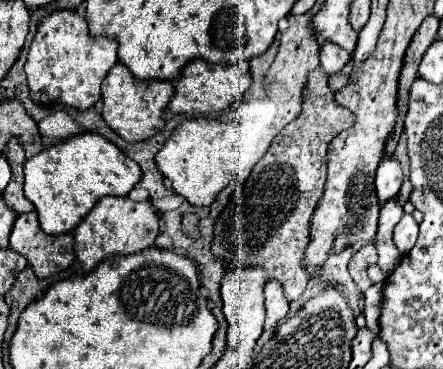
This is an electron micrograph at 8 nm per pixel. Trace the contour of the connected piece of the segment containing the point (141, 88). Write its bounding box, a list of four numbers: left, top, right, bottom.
[102,64,174,142]

